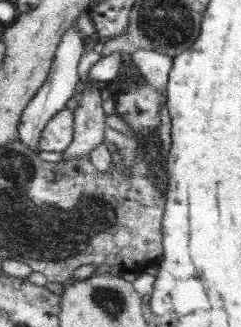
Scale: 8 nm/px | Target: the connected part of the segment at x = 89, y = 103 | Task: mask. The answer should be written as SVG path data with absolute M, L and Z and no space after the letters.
M91 82L91 90L85 90L71 110L74 113L74 138L62 152L65 160L79 157L88 159L88 152L104 139L105 114L101 109L100 87L101 85Z

